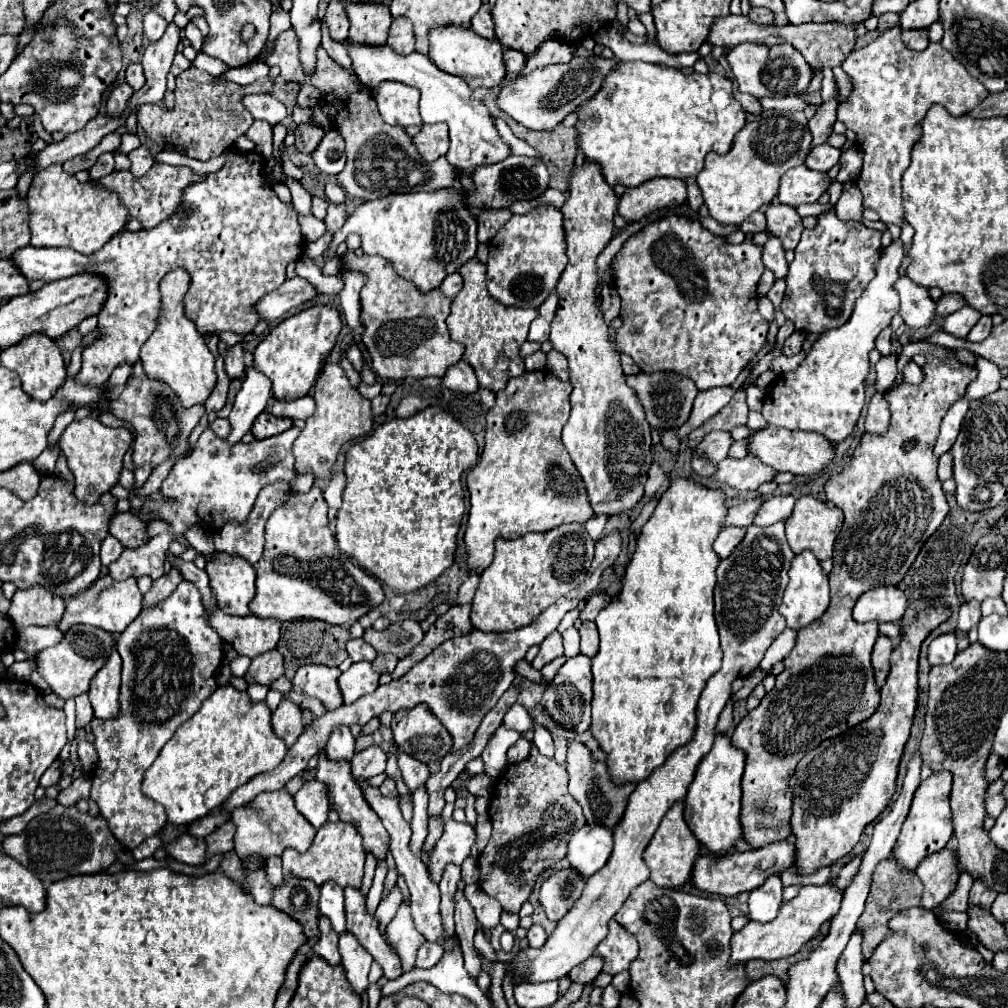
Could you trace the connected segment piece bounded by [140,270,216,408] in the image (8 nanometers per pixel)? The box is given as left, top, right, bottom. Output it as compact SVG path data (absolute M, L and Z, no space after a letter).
M172 270L168 278L162 280L162 302L164 312L156 332L144 342L140 350L140 360L144 364L146 374L152 380L166 382L174 394L180 398L184 408L204 404L216 386L216 366L214 354L208 350L204 336L196 330L196 326L184 316L182 294L188 290L190 276L186 270Z

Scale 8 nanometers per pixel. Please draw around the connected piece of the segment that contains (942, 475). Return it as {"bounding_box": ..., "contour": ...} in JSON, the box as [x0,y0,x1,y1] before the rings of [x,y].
{"bounding_box":[938,452,952,480],"contour":[[[946,452],[946,454],[940,456],[938,478],[940,478],[940,480],[948,480],[948,478],[952,478],[952,454],[950,454],[950,452]]]}

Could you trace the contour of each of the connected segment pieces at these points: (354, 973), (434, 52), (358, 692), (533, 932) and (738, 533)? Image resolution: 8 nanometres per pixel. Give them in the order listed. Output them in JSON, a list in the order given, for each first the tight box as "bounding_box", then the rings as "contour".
[{"bounding_box":[340,932,372,996],"contour":[[[350,932],[340,936],[340,956],[342,956],[342,966],[346,970],[346,978],[352,990],[358,996],[362,996],[370,984],[368,972],[370,972],[372,956],[368,956],[368,952],[364,952],[360,944],[356,944],[356,938]]]},{"bounding_box":[428,24,506,88],"contour":[[[452,24],[430,28],[428,40],[430,40],[428,58],[442,72],[448,72],[452,76],[460,76],[470,88],[494,88],[506,76],[504,60],[502,60],[502,44],[498,40],[482,38],[476,32],[472,32],[470,28],[452,26]]]},{"bounding_box":[338,662,380,704],"contour":[[[356,662],[356,664],[352,664],[338,678],[338,686],[342,690],[344,704],[352,704],[360,696],[370,694],[372,690],[376,690],[378,688],[378,678],[380,678],[380,674],[372,670],[370,662]]]},{"bounding_box":[528,924,548,948],"contour":[[[534,924],[534,926],[528,930],[528,940],[530,940],[530,946],[532,946],[532,948],[540,948],[540,946],[544,946],[546,938],[548,938],[548,936],[546,936],[544,928],[538,926],[538,924]]]},{"bounding_box":[714,526,746,560],"contour":[[[734,526],[720,530],[720,534],[714,542],[714,552],[720,556],[720,560],[724,560],[736,548],[736,544],[744,538],[744,532],[746,532],[746,528],[734,528]]]}]

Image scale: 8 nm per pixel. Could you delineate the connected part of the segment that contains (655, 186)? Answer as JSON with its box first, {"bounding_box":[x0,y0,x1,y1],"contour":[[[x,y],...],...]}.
{"bounding_box":[618,178,686,222],"contour":[[[652,178],[636,188],[626,188],[626,194],[620,198],[618,202],[618,214],[624,216],[626,220],[634,222],[634,220],[642,220],[648,214],[652,214],[654,210],[666,208],[666,206],[678,206],[686,200],[686,184],[684,180],[676,180],[676,178]]]}

